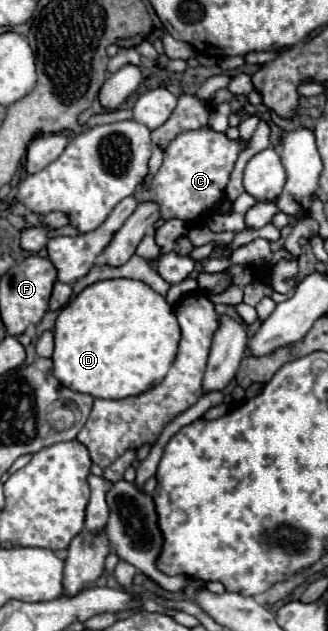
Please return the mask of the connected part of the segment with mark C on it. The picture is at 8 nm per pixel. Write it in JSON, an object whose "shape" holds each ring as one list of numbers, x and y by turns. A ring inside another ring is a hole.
{"shape":[[208,127,184,131,168,143,168,147,164,149,162,167,158,169,150,185,140,183,136,187,134,197,138,203,146,203,146,201,158,203,160,219,164,221,180,219,190,227,192,223,198,223,200,219,210,215,214,205,222,201,234,163,240,151,244,151,246,147,248,147,246,141,228,139,226,133]]}

